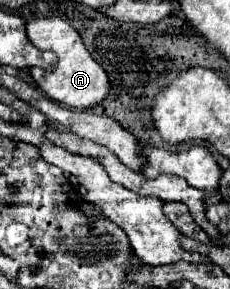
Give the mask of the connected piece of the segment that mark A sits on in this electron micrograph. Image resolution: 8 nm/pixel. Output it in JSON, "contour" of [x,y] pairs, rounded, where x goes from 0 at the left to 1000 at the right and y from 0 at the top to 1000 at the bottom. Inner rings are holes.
{"contour":[[[204,59],[204,66],[143,66],[117,80],[117,121],[135,149],[178,176],[230,176],[248,190],[248,239],[239,246],[187,246],[187,239],[135,239],[143,273],[187,308],[187,322],[317,377],[387,377],[413,363],[439,363],[465,322],[483,315],[483,287],[465,273],[465,253],[396,204],[387,176],[361,163],[361,142],[343,135],[343,114],[274,66],[257,59]]]}

